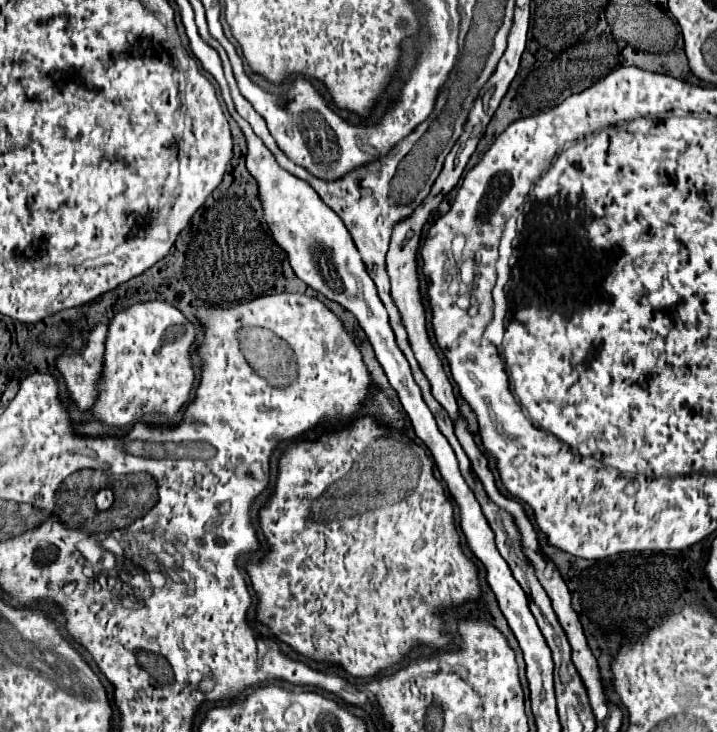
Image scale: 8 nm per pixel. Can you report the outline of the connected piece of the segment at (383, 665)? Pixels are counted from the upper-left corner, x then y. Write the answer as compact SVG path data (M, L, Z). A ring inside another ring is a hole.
M365 415L355 419L347 429L319 437L317 441L297 441L293 443L279 461L279 477L275 493L269 503L259 513L261 529L269 541L269 553L261 563L247 565L251 585L257 593L257 619L265 623L271 633L283 643L291 645L297 653L311 657L315 661L327 661L341 665L353 677L371 677L381 669L387 669L403 659L413 643L427 643L431 647L443 647L451 641L441 629L441 619L437 617L441 607L459 605L479 597L479 581L475 565L465 557L459 545L459 535L453 523L453 505L445 497L441 483L433 477L433 461L427 457L425 449L415 441L407 439L401 431L387 431L375 425L373 417Z

